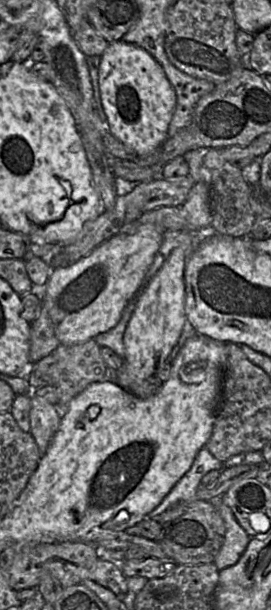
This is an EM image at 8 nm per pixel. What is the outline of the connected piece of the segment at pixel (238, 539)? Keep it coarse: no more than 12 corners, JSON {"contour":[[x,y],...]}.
{"contour":[[222,496],[210,502],[226,528],[214,560],[220,571],[238,562],[251,537]]}

